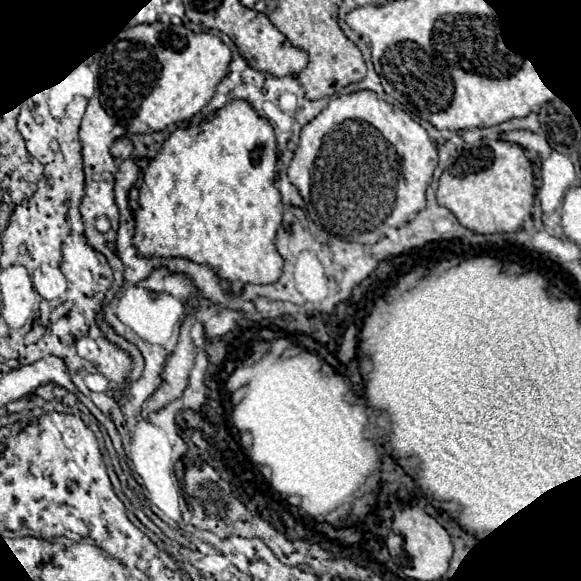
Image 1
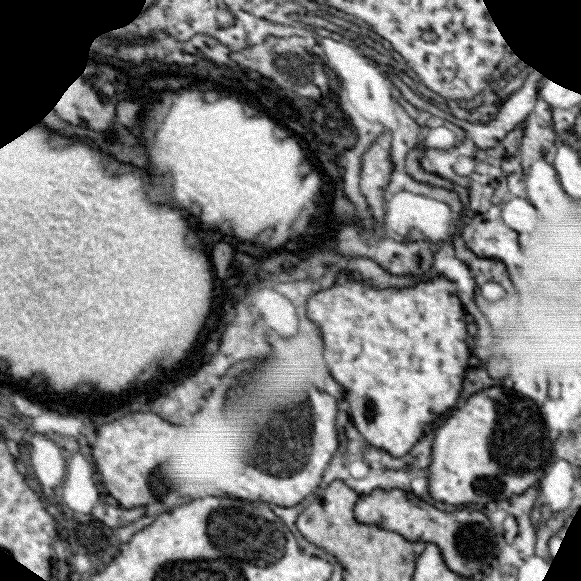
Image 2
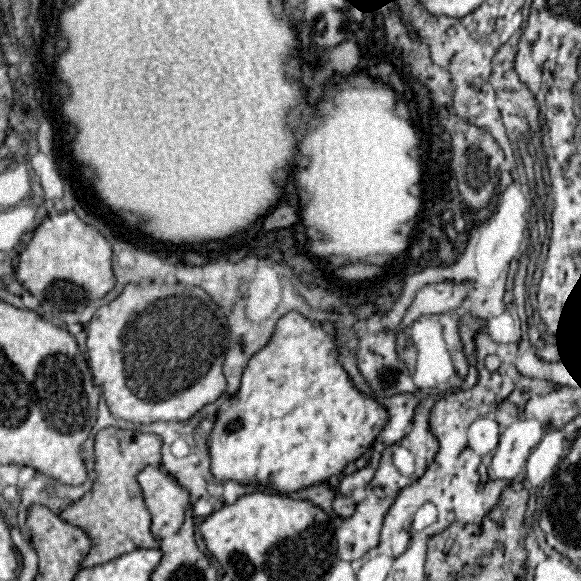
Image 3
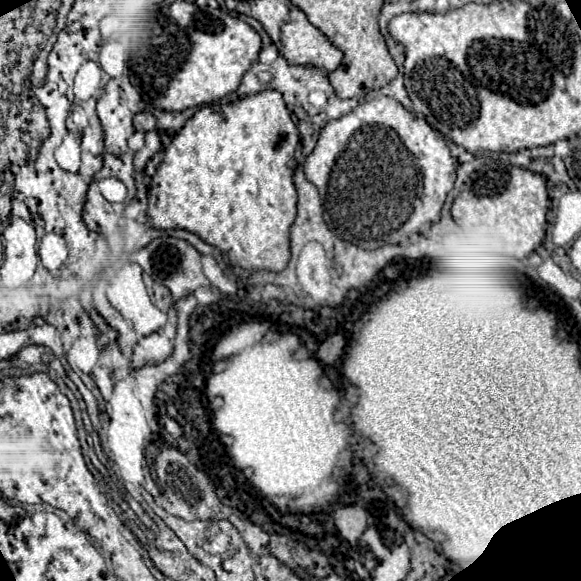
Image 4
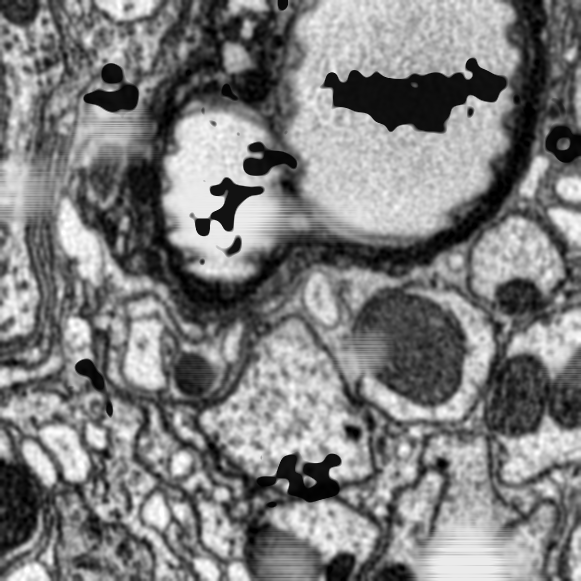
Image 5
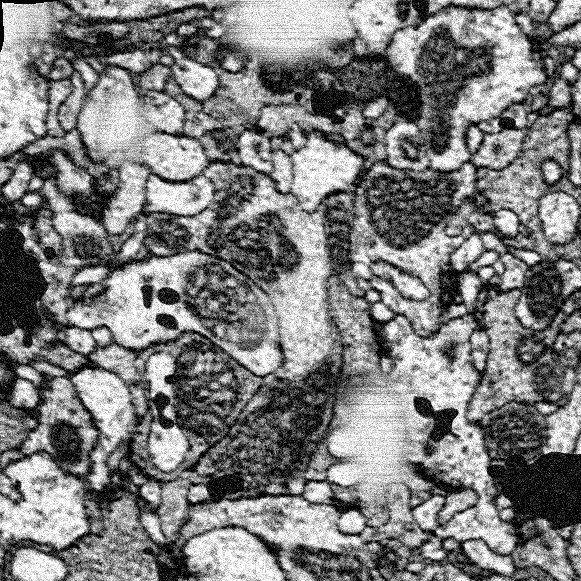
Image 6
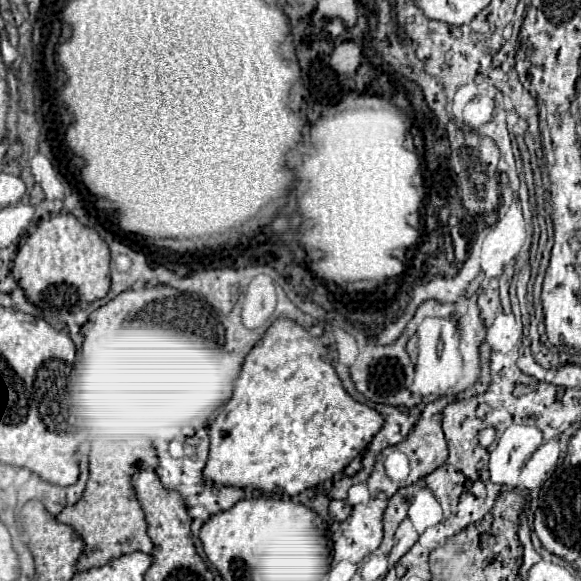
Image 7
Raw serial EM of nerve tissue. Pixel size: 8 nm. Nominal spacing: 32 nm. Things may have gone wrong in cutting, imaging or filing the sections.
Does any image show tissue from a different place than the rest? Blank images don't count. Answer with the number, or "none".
6

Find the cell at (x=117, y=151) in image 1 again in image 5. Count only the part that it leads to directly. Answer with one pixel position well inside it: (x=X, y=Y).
(x=238, y=510)

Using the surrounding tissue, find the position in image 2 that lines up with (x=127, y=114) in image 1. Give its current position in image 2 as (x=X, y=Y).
(x=505, y=399)

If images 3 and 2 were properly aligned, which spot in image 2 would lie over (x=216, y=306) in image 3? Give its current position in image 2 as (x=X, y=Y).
(x=261, y=361)

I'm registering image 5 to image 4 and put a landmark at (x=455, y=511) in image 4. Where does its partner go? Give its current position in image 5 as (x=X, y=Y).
(x=333, y=19)

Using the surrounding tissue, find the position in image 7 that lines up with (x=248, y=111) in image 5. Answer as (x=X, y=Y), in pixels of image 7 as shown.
(x=332, y=111)

